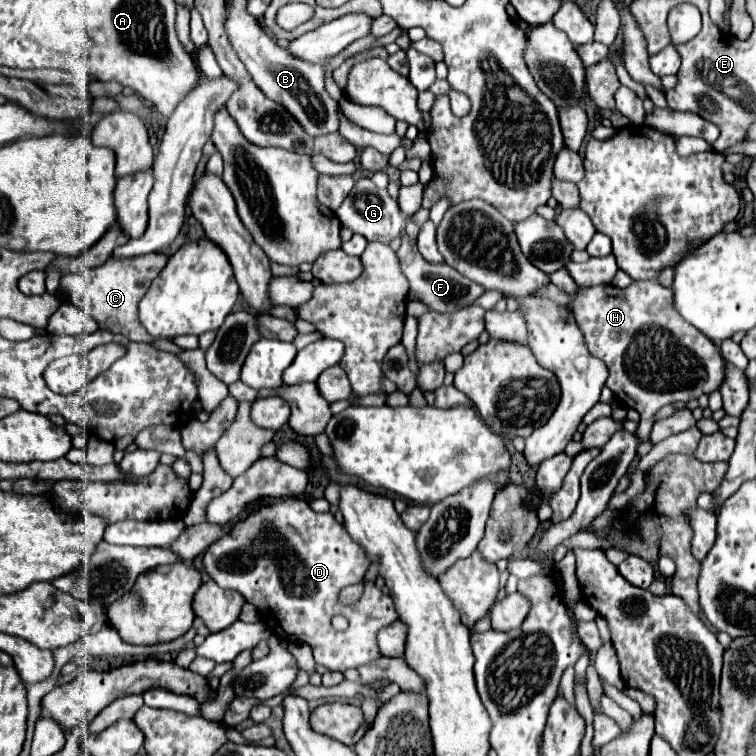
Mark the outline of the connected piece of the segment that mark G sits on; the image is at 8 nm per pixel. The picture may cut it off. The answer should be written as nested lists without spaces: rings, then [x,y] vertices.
[[[370,179],[356,181],[350,195],[336,209],[336,217],[340,219],[342,227],[348,227],[354,233],[364,235],[368,241],[382,241],[382,243],[388,243],[394,237],[398,237],[406,225],[398,203],[388,195],[386,189],[378,189]]]

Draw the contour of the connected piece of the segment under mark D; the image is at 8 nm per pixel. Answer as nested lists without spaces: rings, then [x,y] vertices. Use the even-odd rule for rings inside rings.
[[[302,499],[274,501],[272,505],[248,515],[246,519],[236,523],[232,533],[212,543],[202,557],[204,571],[212,581],[216,581],[222,589],[238,591],[248,603],[258,607],[262,623],[282,641],[302,641],[310,645],[316,663],[324,665],[330,671],[358,669],[360,665],[382,657],[376,643],[376,633],[398,619],[392,599],[382,595],[374,581],[366,581],[370,563],[372,561],[368,559],[366,551],[350,539],[346,529],[336,523],[332,513],[316,513]],[[352,583],[366,583],[366,593],[358,603],[344,607],[338,603],[338,593],[342,587]],[[334,615],[344,615],[348,619],[350,627],[344,633],[334,631],[330,623]]]

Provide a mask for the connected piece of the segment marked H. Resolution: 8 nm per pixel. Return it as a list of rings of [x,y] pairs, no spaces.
[[[632,281],[632,285],[626,289],[614,287],[610,283],[594,285],[586,291],[580,291],[572,303],[576,323],[584,333],[590,353],[602,359],[610,371],[606,387],[612,389],[622,403],[640,413],[640,427],[636,431],[640,441],[650,439],[650,429],[654,423],[652,417],[660,407],[672,401],[688,403],[692,399],[698,399],[702,393],[712,393],[724,379],[724,359],[720,355],[720,349],[710,339],[706,339],[702,331],[680,317],[680,313],[672,305],[672,295],[674,293],[670,287],[662,287],[656,281]]]

